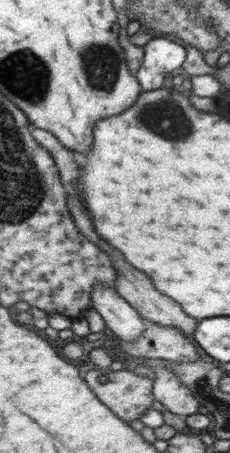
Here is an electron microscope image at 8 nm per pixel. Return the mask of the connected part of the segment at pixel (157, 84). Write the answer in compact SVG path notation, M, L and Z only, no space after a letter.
M152 37L143 46L143 63L135 74L142 91L164 88L164 80L178 74L186 60L186 48L165 37Z

